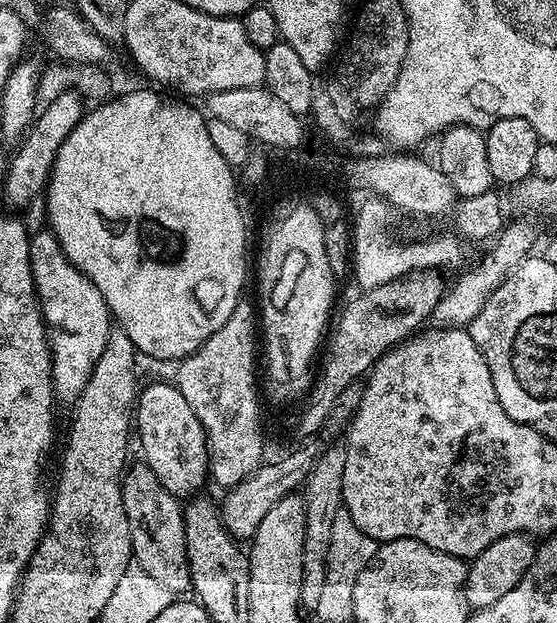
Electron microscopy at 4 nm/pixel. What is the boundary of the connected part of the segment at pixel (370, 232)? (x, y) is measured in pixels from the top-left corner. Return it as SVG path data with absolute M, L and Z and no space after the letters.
M368 196L353 219L351 267L359 287L371 289L385 284L413 271L444 269L455 264L461 249L454 236L441 235L413 243L399 243L389 233L389 217L393 214L391 205L377 196Z

